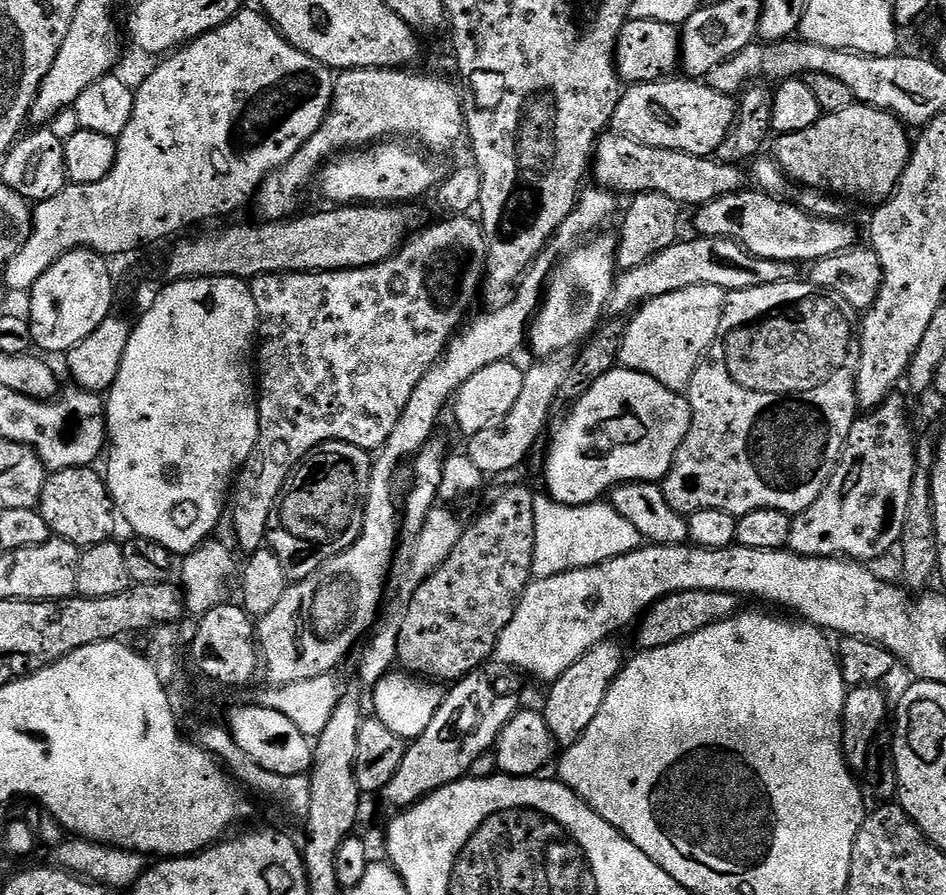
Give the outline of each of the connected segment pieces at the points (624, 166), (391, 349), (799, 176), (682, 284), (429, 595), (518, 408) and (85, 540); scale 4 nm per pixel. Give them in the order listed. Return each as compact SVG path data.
M611 130L605 131L597 140L590 172L593 177L596 175L595 183L599 187L613 194L657 192L666 194L666 198L674 198L674 202L681 206L703 206L746 188L746 172L739 164L723 164L711 156L680 152L677 148L666 150L646 146L644 142L634 142Z
M444 219L448 220L426 229L417 240L409 239L395 256L383 260L380 264L371 264L368 268L345 268L342 272L275 272L252 277L250 287L258 317L258 332L262 337L258 344L260 437L250 458L237 472L230 493L230 509L234 516L238 549L246 550L245 553L251 554L265 547L270 514L274 510L274 502L278 494L284 489L284 483L288 481L300 461L312 453L318 445L326 444L329 440L341 440L365 450L380 449L386 438L390 438L394 426L398 426L400 412L406 410L406 402L410 402L410 394L414 394L414 386L422 382L425 374L436 365L436 361L444 355L445 349L461 331L465 323L464 315L471 310L472 303L478 300L484 287L484 274L488 270L488 239L485 238L483 228L475 219Z
M854 103L838 114L821 115L820 120L807 130L795 131L794 134L779 135L772 146L774 159L793 183L800 183L807 189L822 191L840 198L864 200L871 206L878 206L892 196L900 182L901 174L909 162L912 140L908 138L907 127L890 112Z
M697 235L695 239L681 239L666 250L662 250L654 258L650 258L650 262L644 262L634 270L620 272L612 291L612 300L608 303L608 312L624 314L620 312L629 311L628 313L631 313L646 300L652 300L655 296L662 294L674 294L674 290L686 290L686 286L718 286L724 289L725 293L729 293L797 279L795 263L760 258L743 248L738 242L726 238Z
M524 484L508 488L472 525L465 527L458 546L438 570L425 576L416 586L416 593L400 620L396 639L396 658L399 667L412 675L434 682L453 683L471 675L484 659L493 655L496 640L513 618L517 602L533 579L534 502L537 493Z
M544 358L524 374L524 392L510 406L510 414L501 420L494 421L486 430L478 430L478 434L467 437L466 455L478 466L484 478L500 476L503 472L512 472L532 452L532 447L540 440L544 427L548 424L548 415L556 404L558 386L562 386L562 378L566 378L568 364L560 358Z
M89 466L52 472L44 481L38 505L38 511L42 518L46 518L46 526L50 526L53 537L70 542L81 550L113 539L116 520L118 524L118 513L108 492L108 481L96 470Z

